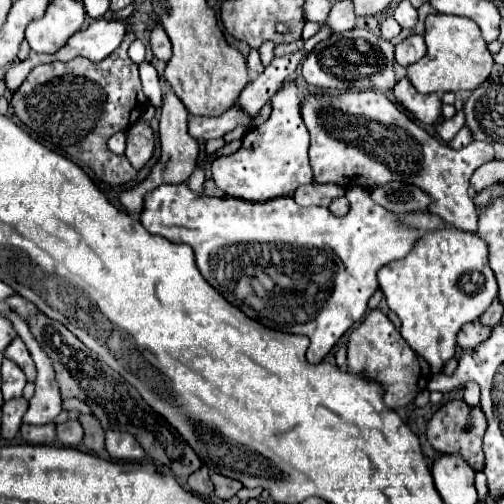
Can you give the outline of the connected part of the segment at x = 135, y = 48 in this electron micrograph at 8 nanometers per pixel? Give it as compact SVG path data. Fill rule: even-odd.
M136 39L128 49L128 55L133 62L136 64L140 64L145 60L146 55L146 47L145 45L138 39Z

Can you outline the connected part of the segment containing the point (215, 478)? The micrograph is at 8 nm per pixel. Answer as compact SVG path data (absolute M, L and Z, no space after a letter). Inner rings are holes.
M211 475L211 481L215 485L215 495L219 499L231 499L243 487L239 481L233 481L233 479L227 479L221 475Z

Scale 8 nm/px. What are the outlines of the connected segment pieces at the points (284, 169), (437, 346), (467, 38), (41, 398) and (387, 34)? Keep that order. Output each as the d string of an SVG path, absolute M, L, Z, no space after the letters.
M285 83L271 101L273 113L263 123L263 127L249 129L239 151L227 157L215 157L213 161L213 181L229 197L269 201L283 195L293 195L299 185L313 181L313 169L307 155L309 133L301 117L301 101L297 97L295 83Z
M447 225L443 229L427 231L425 235L421 235L415 241L409 255L383 265L377 273L379 285L385 293L389 309L395 311L397 317L401 319L403 339L411 345L411 349L417 355L421 355L429 363L431 373L435 373L435 375L443 373L445 363L455 355L457 331L465 323L477 321L479 315L483 315L487 311L487 307L493 303L493 299L497 297L497 283L495 283L495 275L489 267L487 255L489 255L489 245L485 239L481 239L477 233L461 231L457 227Z
M429 15L425 21L427 53L423 59L407 67L407 79L419 93L445 93L445 91L473 91L477 89L493 69L493 59L487 43L481 37L479 27L467 17Z
M5 311L5 317L13 323L17 335L25 341L27 349L33 355L33 361L37 363L37 381L35 381L35 395L29 401L29 409L23 417L23 423L27 425L47 425L53 423L53 419L61 413L61 395L55 387L55 373L51 371L51 359L43 357L43 349L39 343L35 343L35 337L31 335L29 327L15 315L13 311Z
M387 17L383 23L381 23L381 35L383 39L391 41L393 37L397 37L401 33L401 25L393 19L393 17Z

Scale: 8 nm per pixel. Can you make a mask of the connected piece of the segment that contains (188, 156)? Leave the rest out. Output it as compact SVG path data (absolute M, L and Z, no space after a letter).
M167 91L167 93L163 95L161 121L159 121L161 157L159 157L159 161L151 167L149 175L147 175L141 183L137 183L137 185L133 185L133 187L129 187L129 189L125 189L125 191L119 193L119 201L121 201L121 205L123 205L129 213L139 213L139 211L143 209L143 195L145 195L147 191L151 191L151 189L155 189L155 187L159 187L159 185L163 185L163 183L183 183L183 181L189 179L191 171L193 171L195 165L197 165L199 145L197 145L197 141L187 133L187 119L189 119L189 113L187 113L187 109L183 107L181 99L179 99L173 91Z

